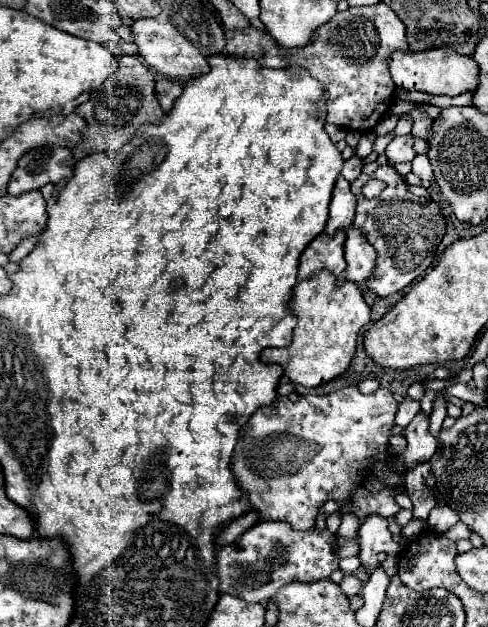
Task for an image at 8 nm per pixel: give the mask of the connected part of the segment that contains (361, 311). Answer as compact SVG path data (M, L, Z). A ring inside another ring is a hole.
M321 270L295 284L289 306L299 318L293 342L287 348L265 348L261 352L261 362L275 362L283 366L285 376L289 376L293 384L305 388L315 388L341 376L355 356L359 330L369 324L369 306L363 300L361 288L349 280L339 284L331 272Z

